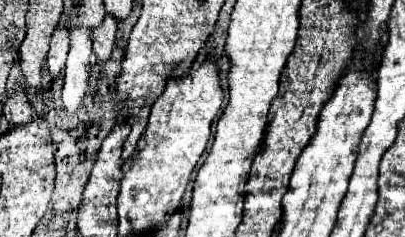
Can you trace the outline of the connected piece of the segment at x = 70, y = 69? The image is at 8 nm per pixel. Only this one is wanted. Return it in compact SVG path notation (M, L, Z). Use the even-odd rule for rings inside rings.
M73 27L70 30L70 48L65 65L63 83L63 103L65 115L71 117L81 107L83 95L87 91L91 69L91 31L87 27Z

